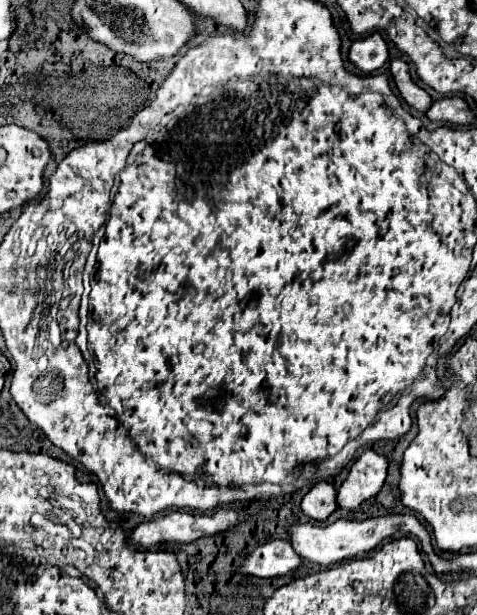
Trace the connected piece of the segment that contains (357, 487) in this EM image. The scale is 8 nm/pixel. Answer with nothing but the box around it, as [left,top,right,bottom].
[337,450,387,510]

